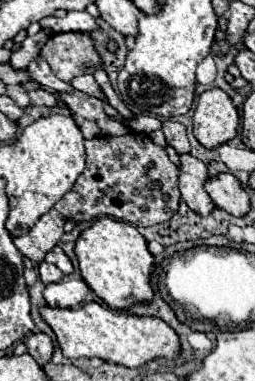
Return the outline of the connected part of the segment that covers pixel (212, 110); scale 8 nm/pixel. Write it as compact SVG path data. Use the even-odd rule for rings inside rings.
M213 87L201 93L193 115L193 133L203 147L215 149L231 141L237 135L237 125L239 113L223 89Z

